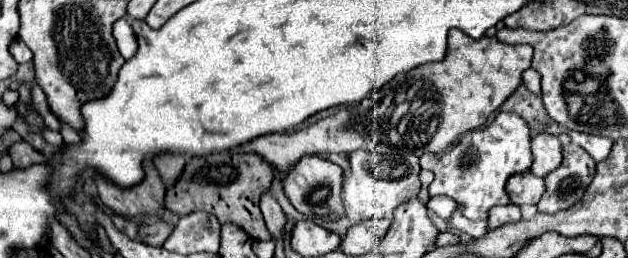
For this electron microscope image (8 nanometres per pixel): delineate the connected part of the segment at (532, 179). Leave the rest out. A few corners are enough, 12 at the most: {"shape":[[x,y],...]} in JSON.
{"shape":[[530,171],[512,175],[506,193],[514,205],[536,205],[544,179]]}

